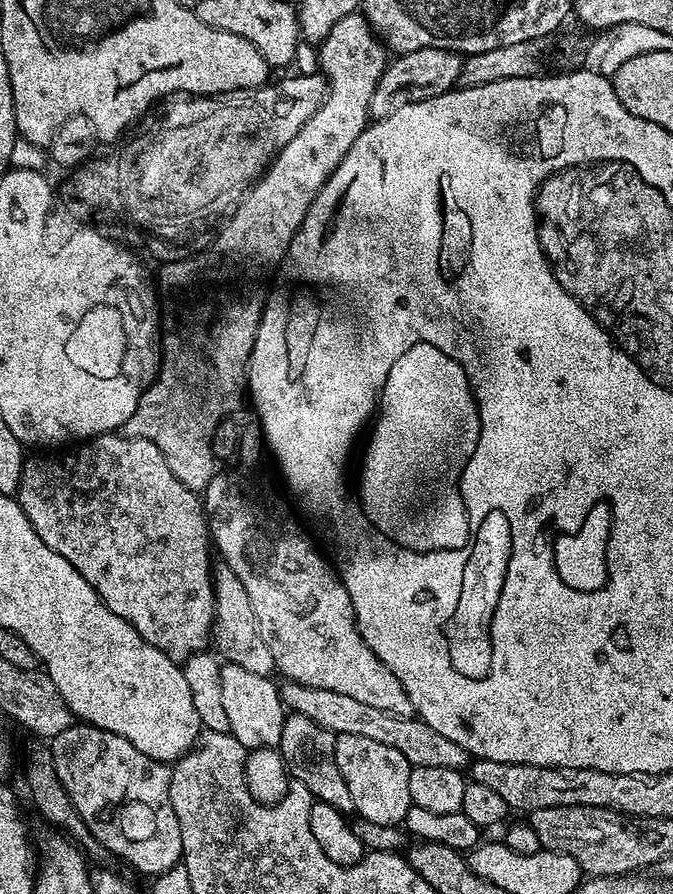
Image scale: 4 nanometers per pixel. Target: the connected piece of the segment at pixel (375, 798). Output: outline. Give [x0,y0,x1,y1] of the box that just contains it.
[334,734,414,826]

